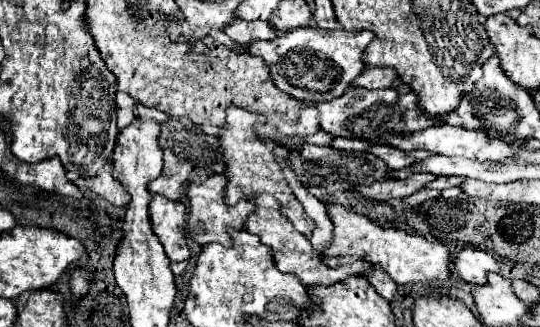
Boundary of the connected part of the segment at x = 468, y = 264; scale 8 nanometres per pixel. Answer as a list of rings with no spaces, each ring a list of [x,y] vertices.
[[[466,247],[458,251],[452,257],[452,265],[454,265],[454,273],[460,279],[464,279],[466,283],[474,283],[474,285],[484,285],[486,275],[490,271],[500,269],[500,261],[496,261],[494,255],[474,249],[474,247]]]

